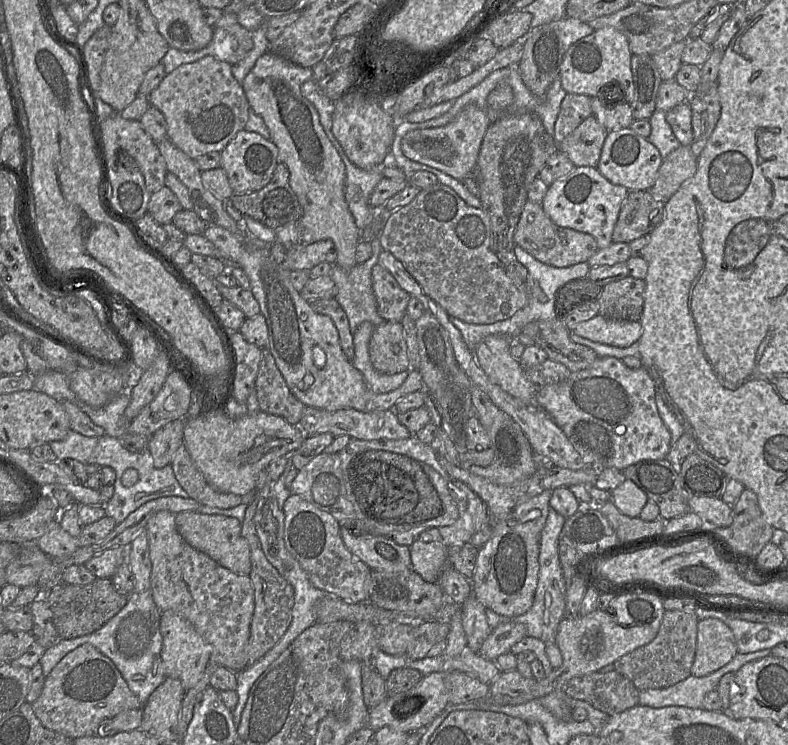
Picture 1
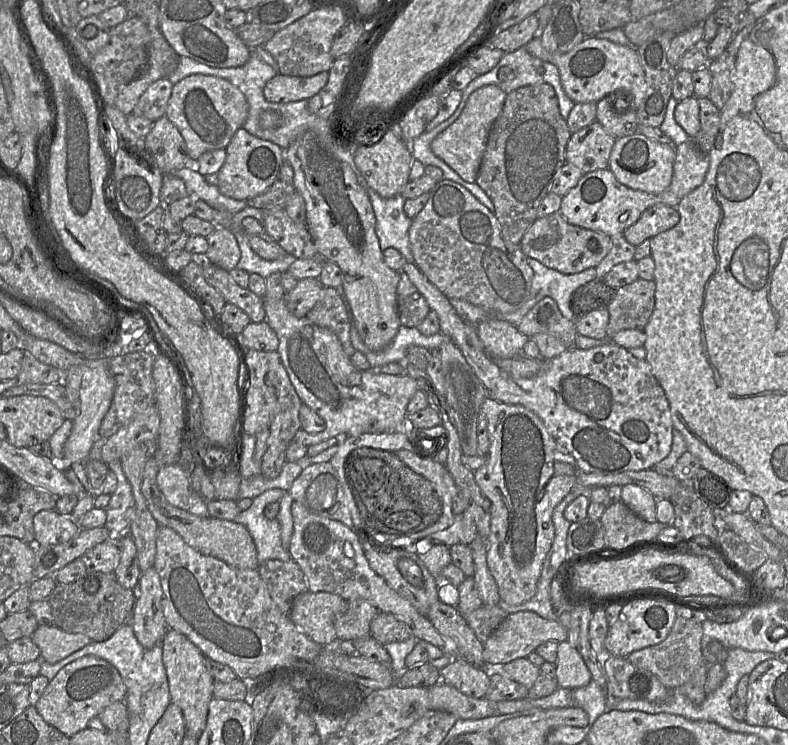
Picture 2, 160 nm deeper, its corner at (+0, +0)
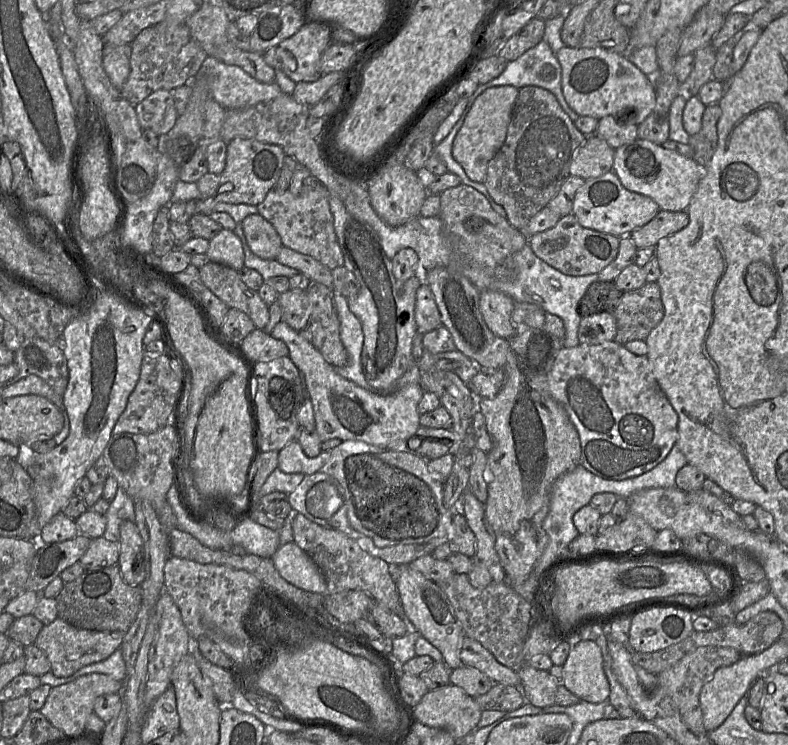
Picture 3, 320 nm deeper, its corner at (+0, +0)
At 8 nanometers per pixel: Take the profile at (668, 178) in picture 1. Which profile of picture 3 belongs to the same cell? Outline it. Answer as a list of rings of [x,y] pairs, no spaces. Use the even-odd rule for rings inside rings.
[[[611,171],[600,177],[585,180],[573,200],[572,214],[584,228],[617,237],[629,234],[651,221],[662,210],[648,196],[627,190]]]

